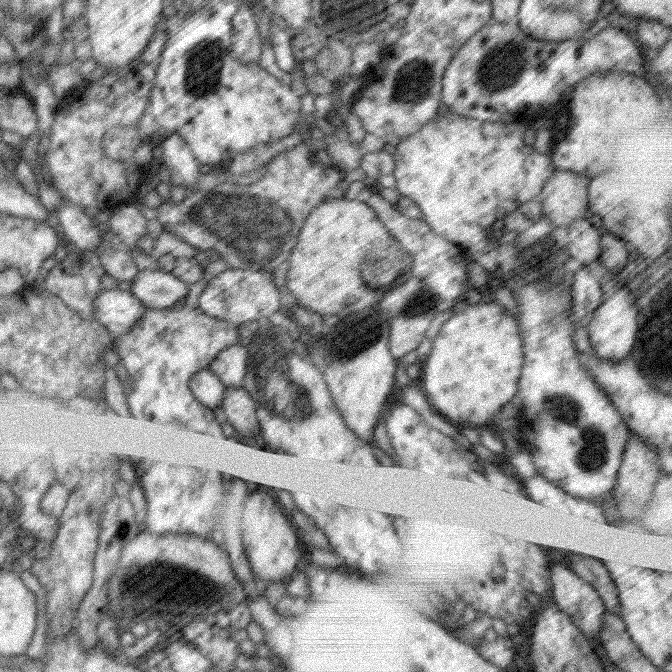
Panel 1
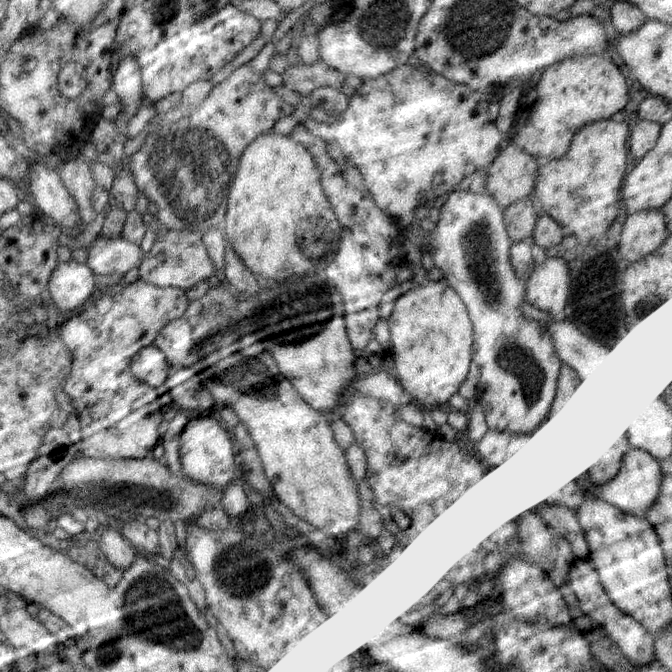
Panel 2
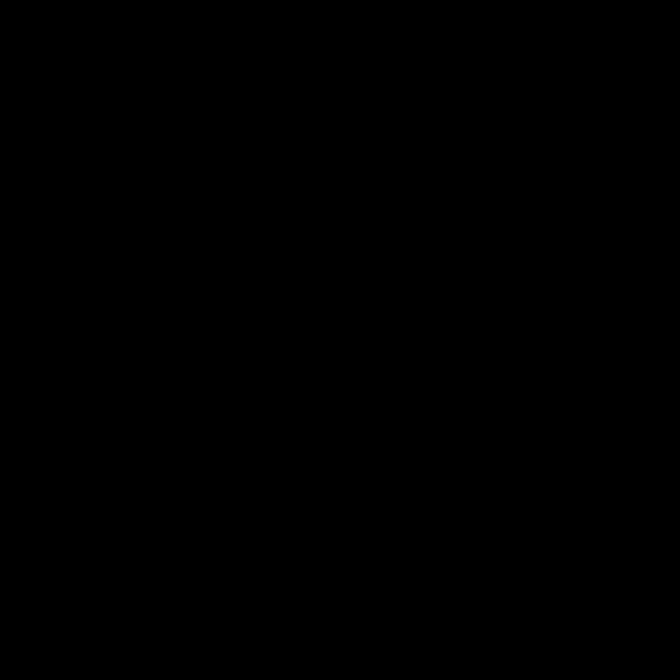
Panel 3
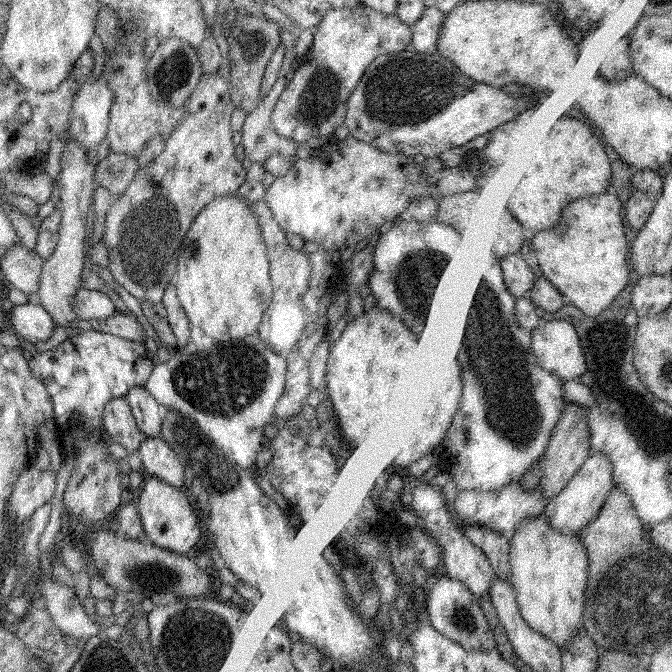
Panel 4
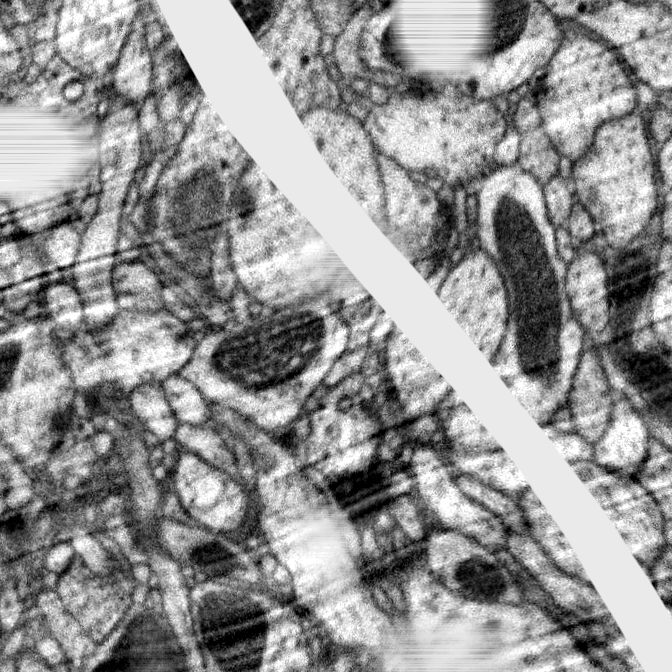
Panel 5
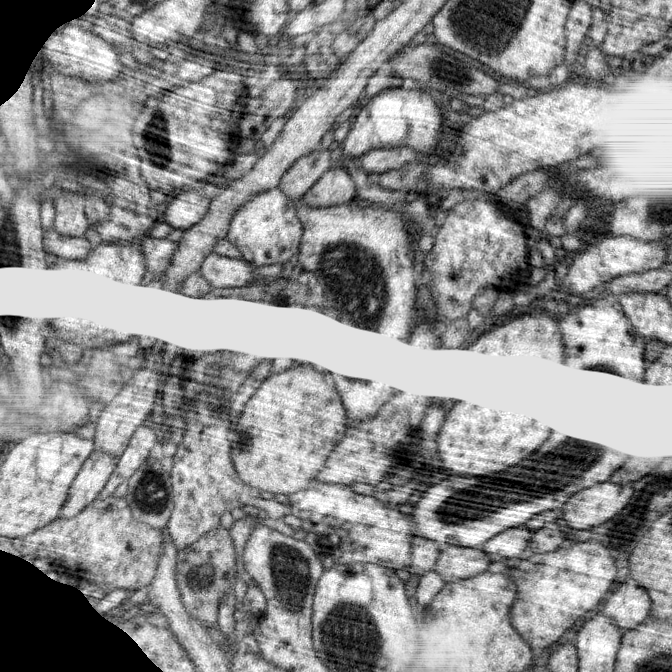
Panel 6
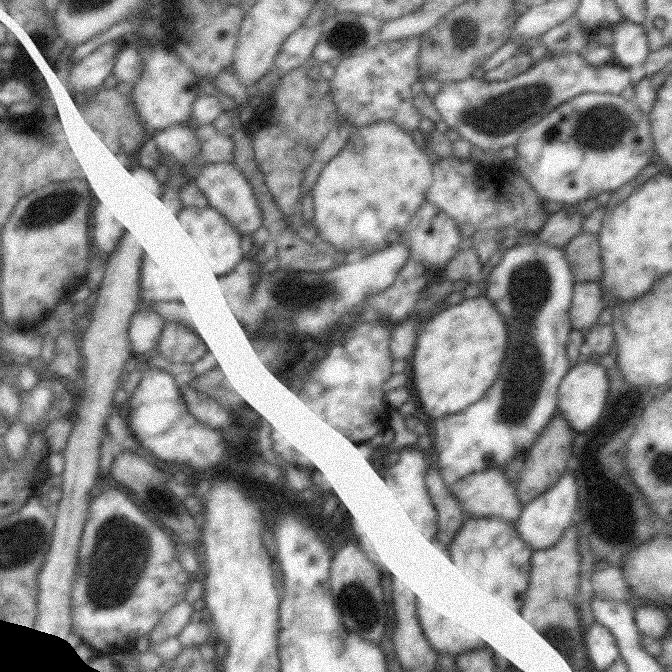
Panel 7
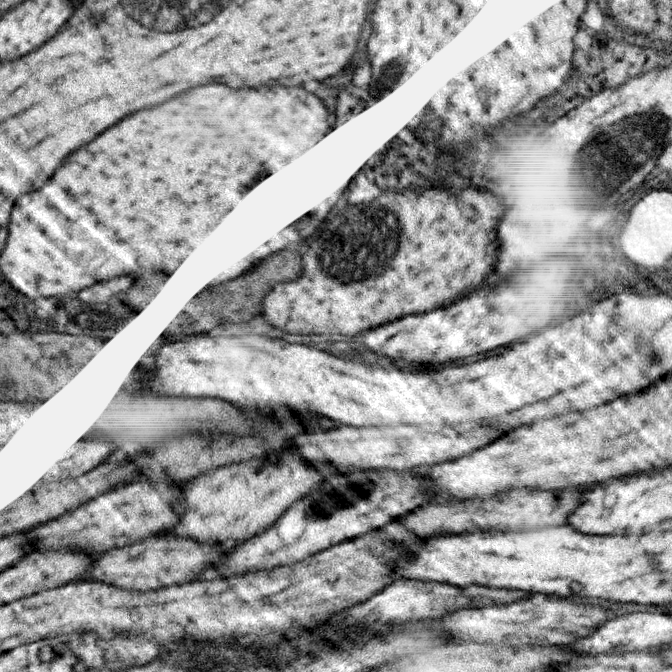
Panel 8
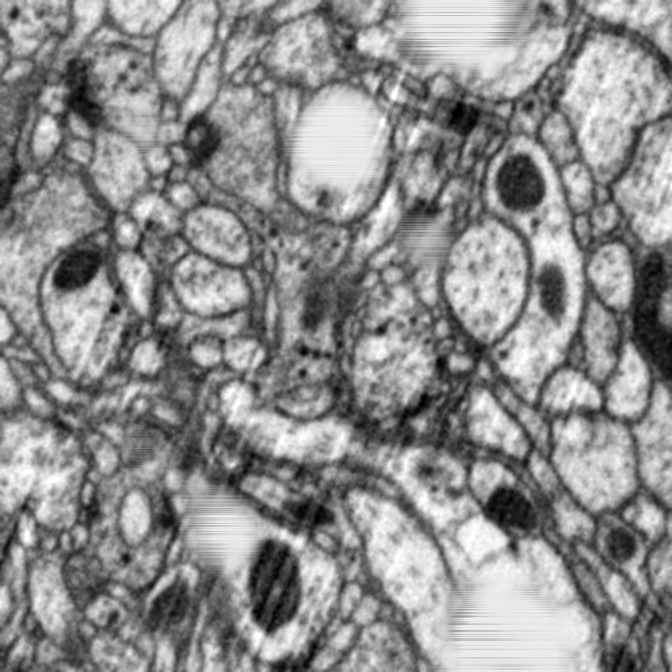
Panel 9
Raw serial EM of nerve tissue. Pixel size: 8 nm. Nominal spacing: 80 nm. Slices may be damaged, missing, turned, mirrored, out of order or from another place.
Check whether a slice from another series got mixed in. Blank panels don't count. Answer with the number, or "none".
8

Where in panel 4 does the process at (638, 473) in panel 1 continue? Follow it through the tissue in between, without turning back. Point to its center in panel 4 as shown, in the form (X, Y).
(565, 455)

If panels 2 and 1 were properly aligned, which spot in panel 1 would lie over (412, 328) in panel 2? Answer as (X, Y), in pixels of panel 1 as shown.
(457, 340)

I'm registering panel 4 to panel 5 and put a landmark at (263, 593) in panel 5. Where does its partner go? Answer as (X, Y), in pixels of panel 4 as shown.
(225, 609)

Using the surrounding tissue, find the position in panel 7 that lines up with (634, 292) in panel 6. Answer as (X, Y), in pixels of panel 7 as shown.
(450, 502)

